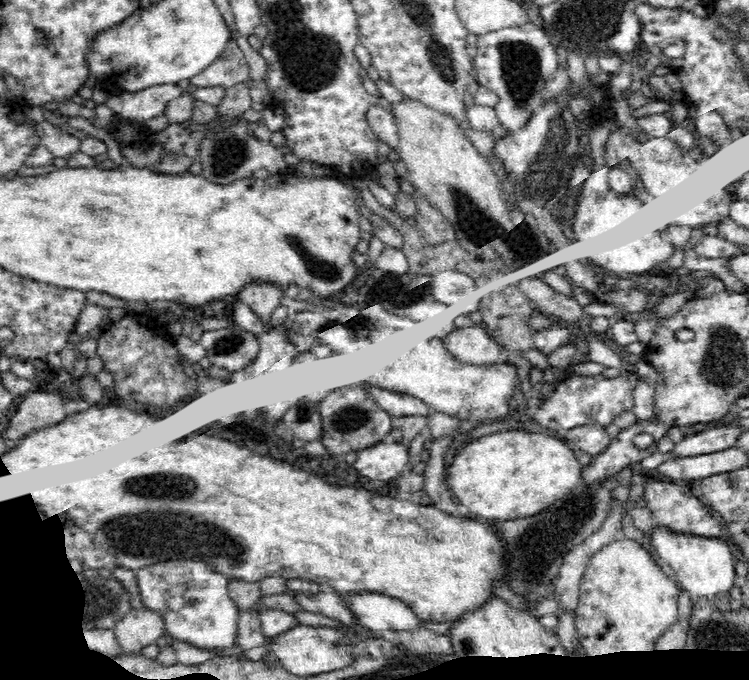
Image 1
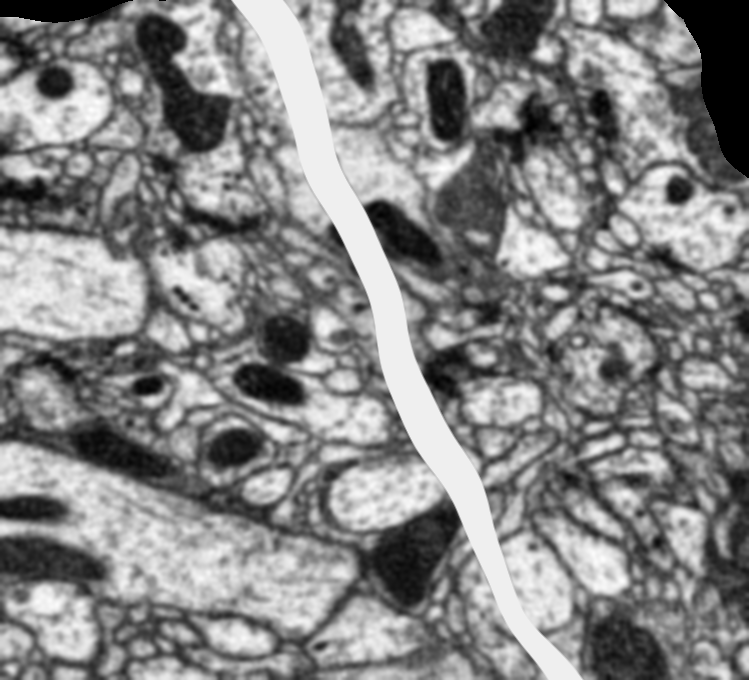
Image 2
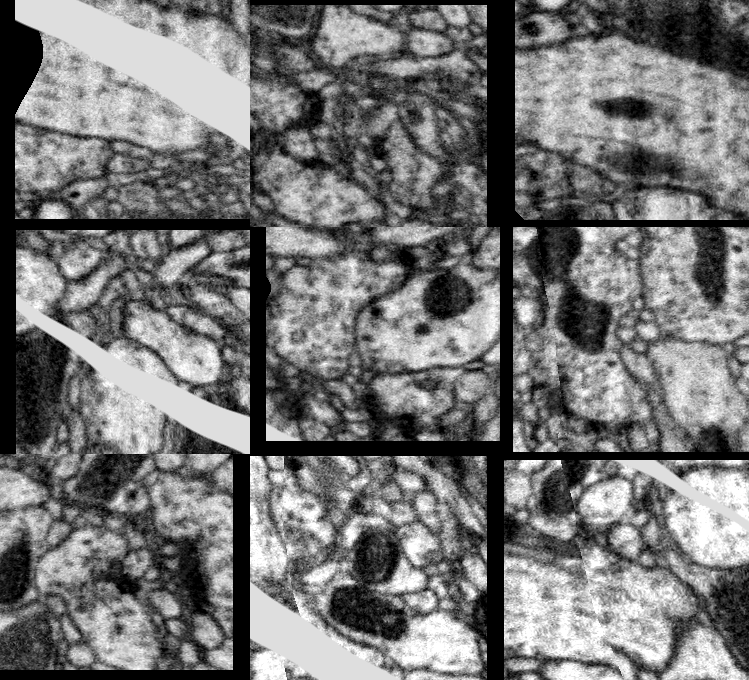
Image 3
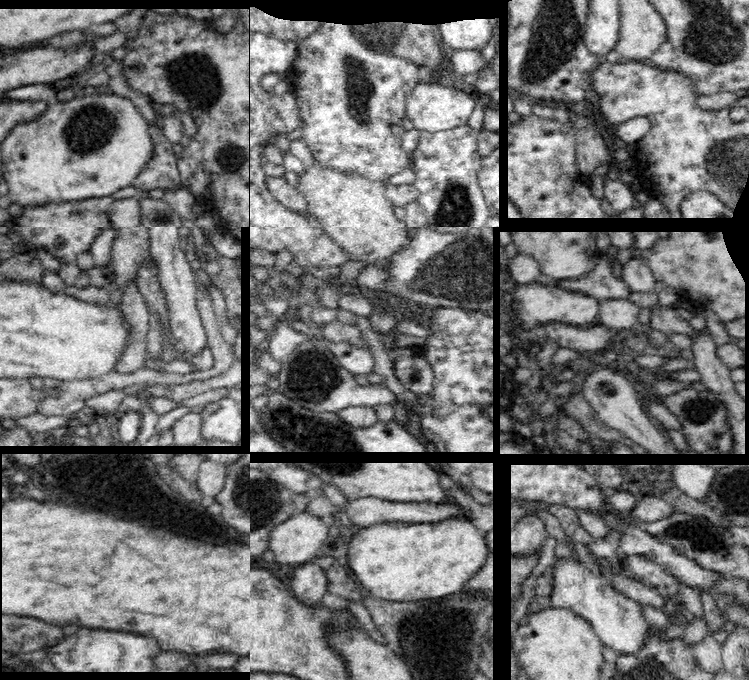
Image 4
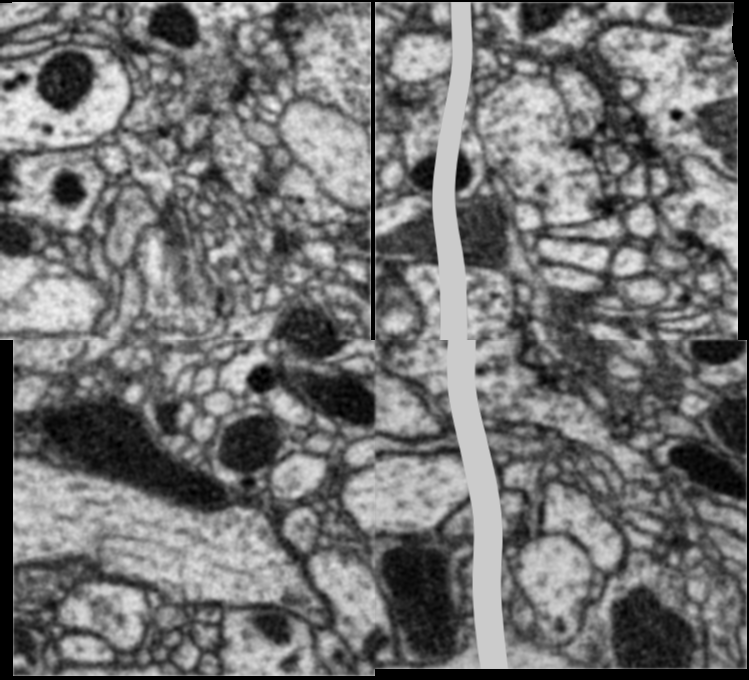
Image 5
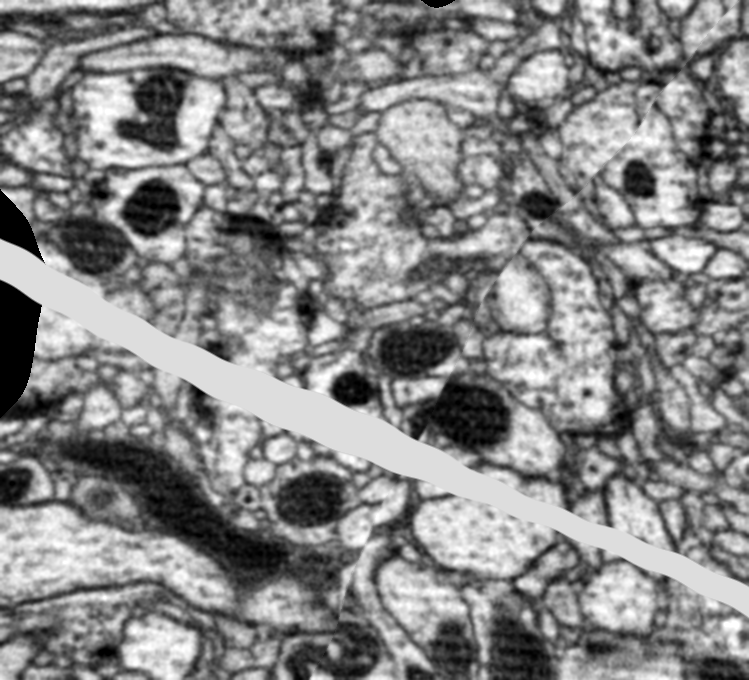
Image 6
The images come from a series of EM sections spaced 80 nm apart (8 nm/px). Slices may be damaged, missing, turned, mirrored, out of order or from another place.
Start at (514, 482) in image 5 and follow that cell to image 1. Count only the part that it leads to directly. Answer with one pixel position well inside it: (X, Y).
(593, 440)

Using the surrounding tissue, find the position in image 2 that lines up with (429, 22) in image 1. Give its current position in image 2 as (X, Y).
(352, 48)

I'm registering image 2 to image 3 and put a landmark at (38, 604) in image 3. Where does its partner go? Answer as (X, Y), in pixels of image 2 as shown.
(481, 150)

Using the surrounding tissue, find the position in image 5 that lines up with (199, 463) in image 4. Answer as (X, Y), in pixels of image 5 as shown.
(194, 420)

